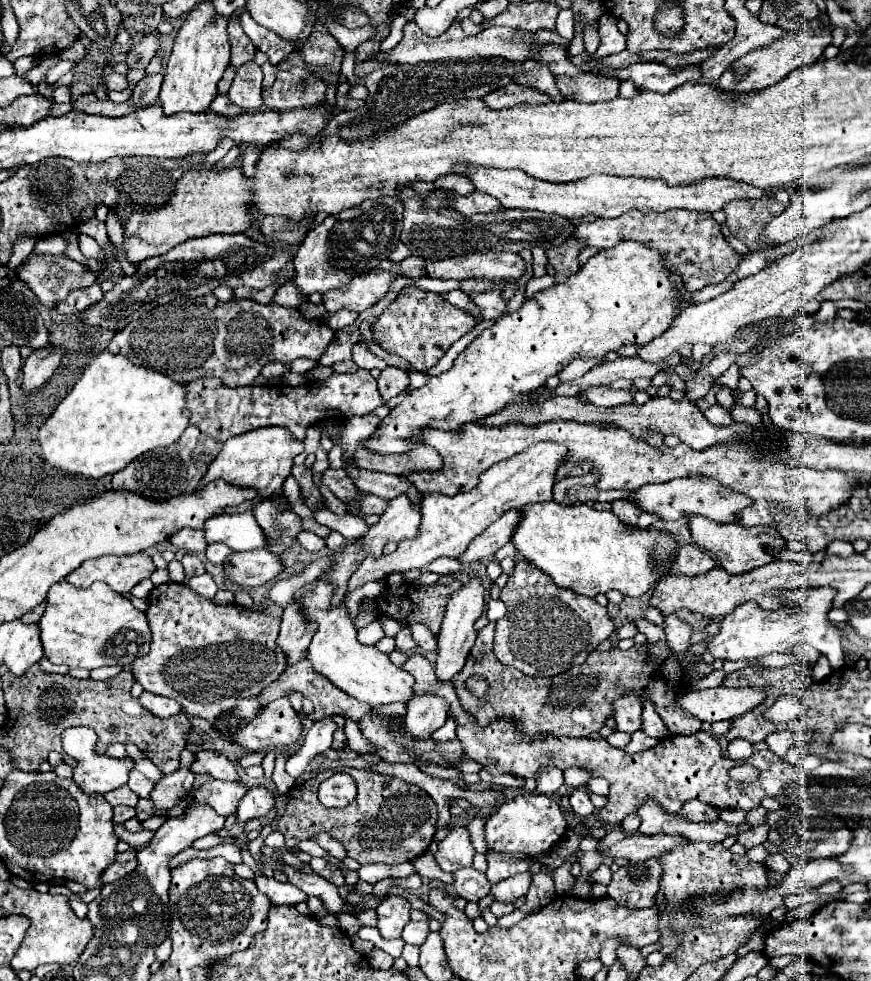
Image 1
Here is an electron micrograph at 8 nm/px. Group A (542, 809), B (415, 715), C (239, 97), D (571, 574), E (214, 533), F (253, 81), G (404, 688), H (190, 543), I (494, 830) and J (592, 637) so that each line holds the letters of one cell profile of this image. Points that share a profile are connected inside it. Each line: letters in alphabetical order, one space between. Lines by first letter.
A I
B
C F
D
E
G
H
J

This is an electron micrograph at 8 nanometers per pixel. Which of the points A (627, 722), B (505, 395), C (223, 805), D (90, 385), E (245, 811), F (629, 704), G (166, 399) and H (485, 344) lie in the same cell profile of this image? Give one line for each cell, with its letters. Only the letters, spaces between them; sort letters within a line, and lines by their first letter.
A F
B H
C
D G
E

